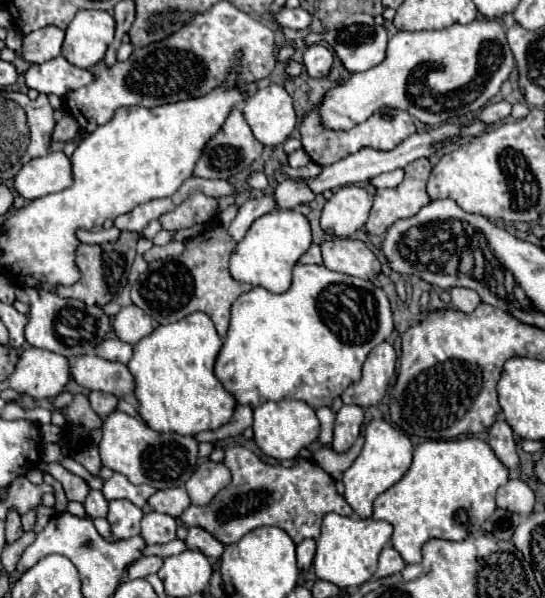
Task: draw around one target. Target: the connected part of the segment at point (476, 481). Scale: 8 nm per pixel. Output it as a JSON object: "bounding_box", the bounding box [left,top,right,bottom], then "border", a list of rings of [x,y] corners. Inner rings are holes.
{"bounding_box":[373,438,507,564],"border":[[[459,438],[459,440],[427,440],[415,448],[413,464],[405,476],[373,502],[373,518],[385,520],[393,526],[391,544],[407,564],[421,562],[421,546],[431,538],[465,540],[469,534],[481,530],[483,522],[495,510],[495,492],[507,482],[507,468],[499,462],[495,452],[485,440]]]}

